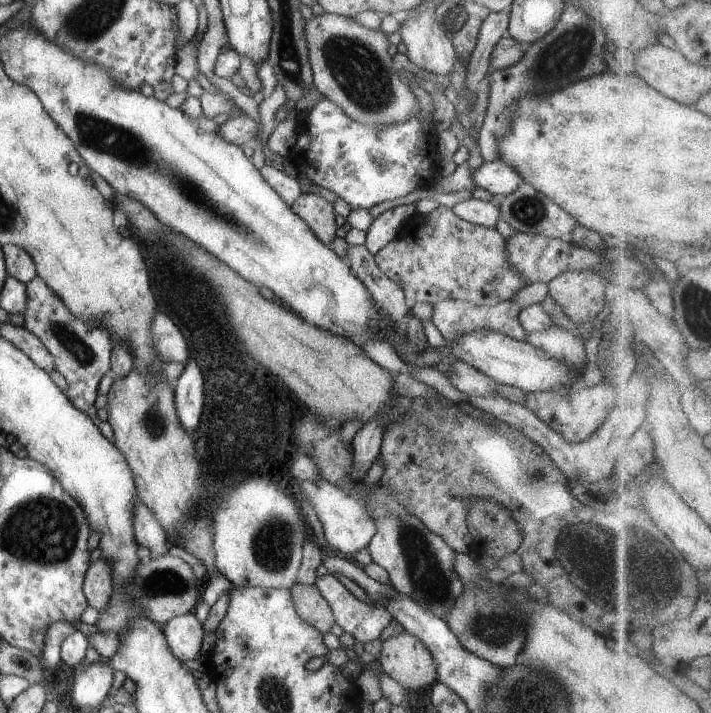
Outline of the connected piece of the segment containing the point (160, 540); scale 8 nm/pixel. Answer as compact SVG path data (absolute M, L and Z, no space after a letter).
M138 498L135 499L133 511L133 531L139 546L146 546L151 558L166 555L166 534L154 513Z

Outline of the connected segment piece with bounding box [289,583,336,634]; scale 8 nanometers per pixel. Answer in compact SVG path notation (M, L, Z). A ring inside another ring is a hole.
M296 583L289 591L296 612L302 620L317 628L322 634L331 630L336 620L330 605L316 585Z

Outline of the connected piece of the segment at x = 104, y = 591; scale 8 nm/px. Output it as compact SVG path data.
M104 558L90 564L85 574L83 591L87 598L87 604L96 608L99 612L108 608L113 595L111 566Z

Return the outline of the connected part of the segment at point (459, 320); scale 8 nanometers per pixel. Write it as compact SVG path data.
M442 299L440 302L433 304L433 313L431 322L436 325L443 343L450 345L454 343L459 336L466 333L477 331L478 329L488 329L494 332L505 334L509 337L514 337L514 340L527 342L528 332L520 324L518 315L521 313L521 308L518 308L510 301L502 301L491 307L476 306L472 303L464 301L455 301L454 299Z

